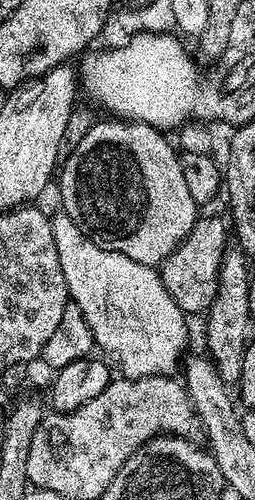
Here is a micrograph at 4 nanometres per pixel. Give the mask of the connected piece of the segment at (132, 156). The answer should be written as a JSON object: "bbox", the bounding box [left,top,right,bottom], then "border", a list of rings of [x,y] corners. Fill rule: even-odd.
{"bbox":[60,117,200,268],"border":[[[106,117],[101,121],[98,121],[95,126],[88,130],[88,133],[85,134],[84,139],[80,142],[80,145],[77,146],[76,151],[72,153],[72,157],[70,157],[66,164],[60,167],[60,179],[62,175],[62,205],[60,205],[61,210],[66,212],[68,217],[75,222],[75,225],[80,228],[84,232],[84,234],[89,235],[95,242],[101,244],[103,247],[106,247],[108,250],[114,250],[116,253],[122,253],[126,257],[132,258],[133,261],[138,261],[140,265],[146,265],[148,267],[157,268],[167,257],[170,256],[171,253],[174,252],[175,249],[179,247],[184,241],[184,237],[188,237],[188,233],[194,227],[195,221],[200,217],[200,204],[196,201],[192,201],[192,193],[188,193],[188,185],[184,181],[184,169],[182,168],[182,160],[180,158],[179,152],[176,150],[174,152],[174,147],[172,144],[169,143],[167,136],[163,134],[163,132],[159,131],[156,127],[149,127],[146,123],[131,123],[124,119],[115,119],[113,117]]]}

